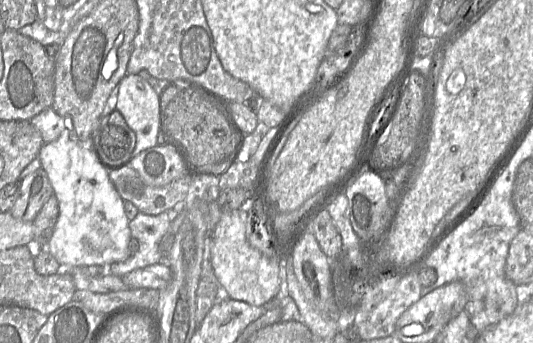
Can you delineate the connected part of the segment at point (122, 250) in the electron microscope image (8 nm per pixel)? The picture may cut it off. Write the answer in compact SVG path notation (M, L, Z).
M62 134L55 141L45 143L41 147L37 157L41 162L41 168L46 172L48 176L49 182L53 188L53 192L59 202L59 215L54 228L53 235L50 241L48 242L48 244L46 245L46 249L41 249L42 247L35 240L31 241L26 246L30 249L34 257L41 250L47 250L56 258L56 260L60 263L62 268L82 268L82 267L88 267L90 265L101 265L101 266L111 265L113 263L125 261L132 254L130 251L130 241L131 241L132 235L129 228L129 220L125 214L124 200L120 197L114 184L110 180L108 169L106 169L102 165L101 160L97 156L96 152L90 149L91 146L92 146L92 137L89 139L89 141L82 143L79 140L75 139L74 134Z

